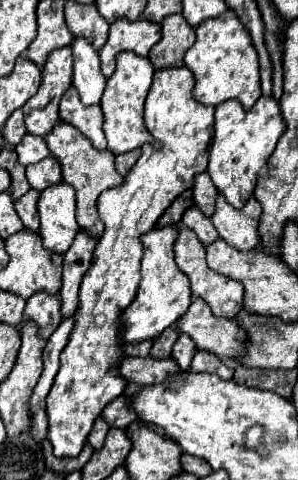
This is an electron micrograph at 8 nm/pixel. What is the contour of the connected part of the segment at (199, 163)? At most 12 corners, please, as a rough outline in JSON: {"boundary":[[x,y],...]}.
{"boundary":[[155,72],[153,142],[99,196],[105,232],[29,398],[31,438],[77,456],[123,394],[119,314],[139,238],[207,170],[215,108]]}

